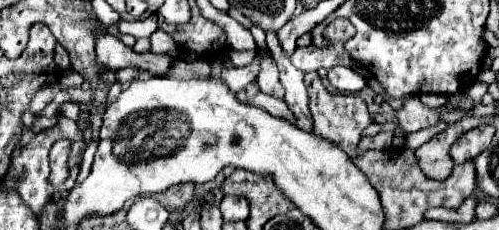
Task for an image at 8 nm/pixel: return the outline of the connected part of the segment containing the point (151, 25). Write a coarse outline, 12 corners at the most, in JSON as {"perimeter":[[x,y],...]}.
{"perimeter":[[157,18],[137,22],[121,20],[117,28],[135,38],[151,36],[157,30]]}

